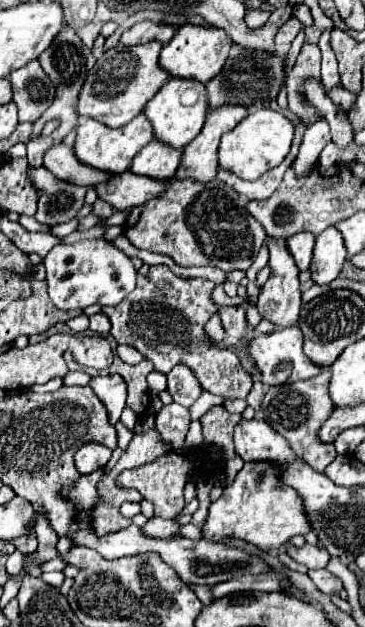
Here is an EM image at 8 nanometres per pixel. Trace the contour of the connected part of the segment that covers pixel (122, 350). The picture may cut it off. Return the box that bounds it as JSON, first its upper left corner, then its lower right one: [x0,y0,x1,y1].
[116,344,143,365]

